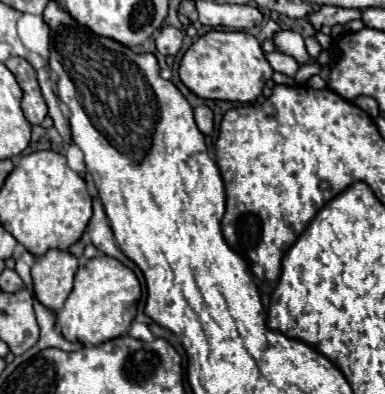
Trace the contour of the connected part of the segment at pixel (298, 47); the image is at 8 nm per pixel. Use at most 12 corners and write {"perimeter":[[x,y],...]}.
{"perimeter":[[291,30],[275,34],[279,52],[293,56],[299,64],[309,62],[303,36]]}

